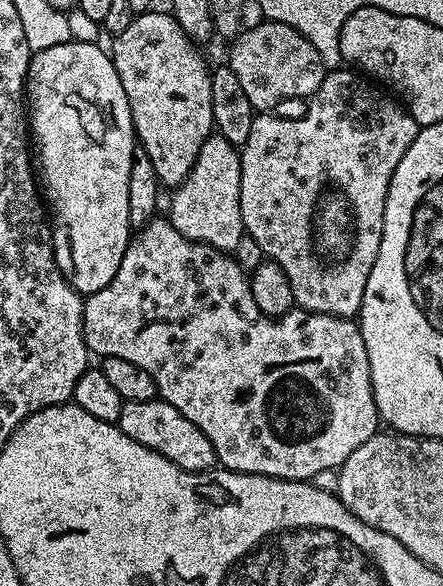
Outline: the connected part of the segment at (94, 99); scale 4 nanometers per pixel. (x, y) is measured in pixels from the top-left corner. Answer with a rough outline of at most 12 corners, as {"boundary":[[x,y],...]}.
{"boundary":[[105,47],[31,55],[56,266],[80,294],[132,235],[136,137]]}

